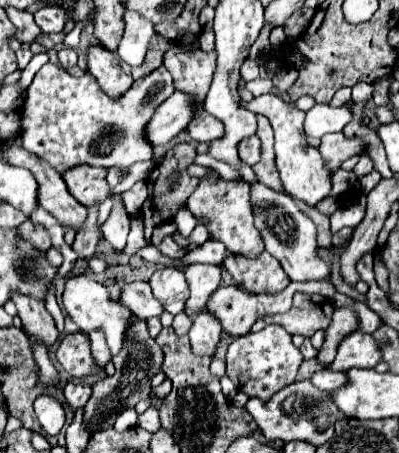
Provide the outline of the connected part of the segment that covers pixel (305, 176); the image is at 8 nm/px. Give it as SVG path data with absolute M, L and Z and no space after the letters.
M278 94L258 96L252 102L246 102L242 106L252 110L252 112L264 114L270 121L272 128L274 128L274 136L276 136L276 144L274 144L276 168L280 172L284 190L288 194L292 194L294 198L304 200L308 206L314 206L322 198L326 198L330 194L330 188L332 188L332 182L330 182L332 176L330 176L328 168L324 166L324 160L322 160L320 152L306 142L306 134L304 134L304 128L302 128L306 114L302 110L298 110L294 104L284 102Z

